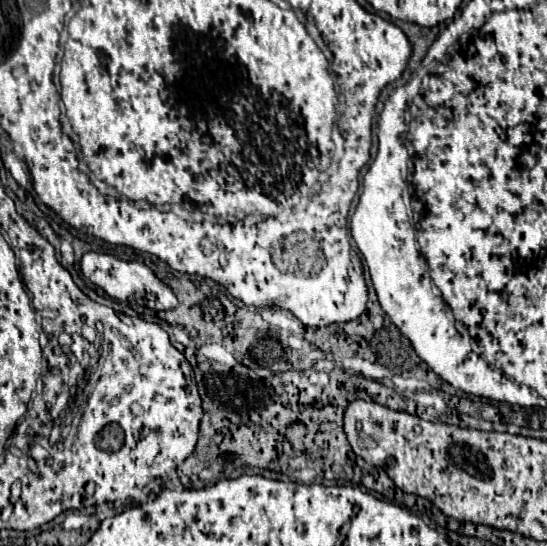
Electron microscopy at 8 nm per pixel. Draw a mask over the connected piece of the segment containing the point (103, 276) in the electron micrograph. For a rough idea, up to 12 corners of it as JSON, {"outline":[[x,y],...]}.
{"outline":[[88,252],[80,270],[114,300],[174,310],[174,292],[142,262]]}

